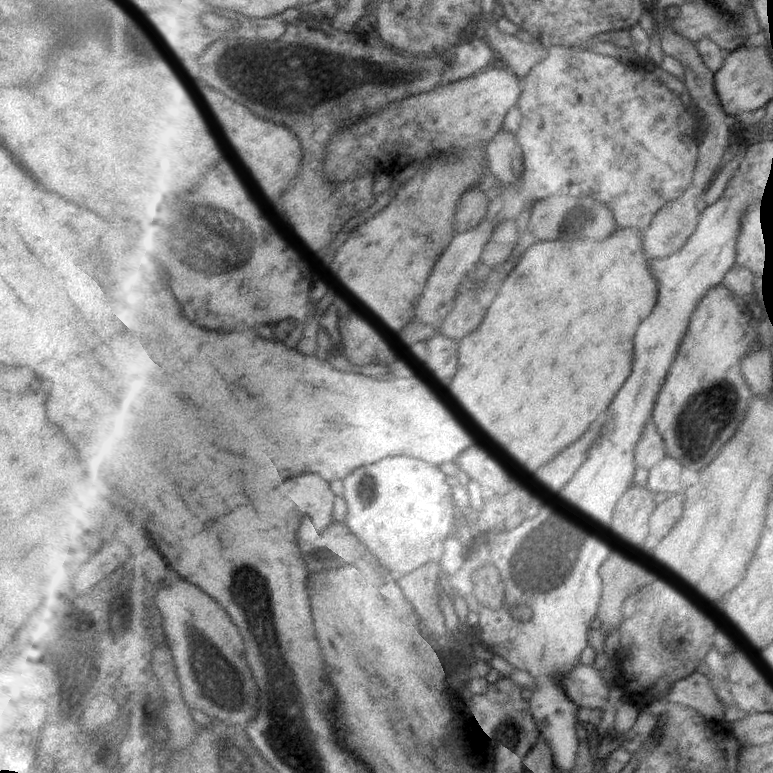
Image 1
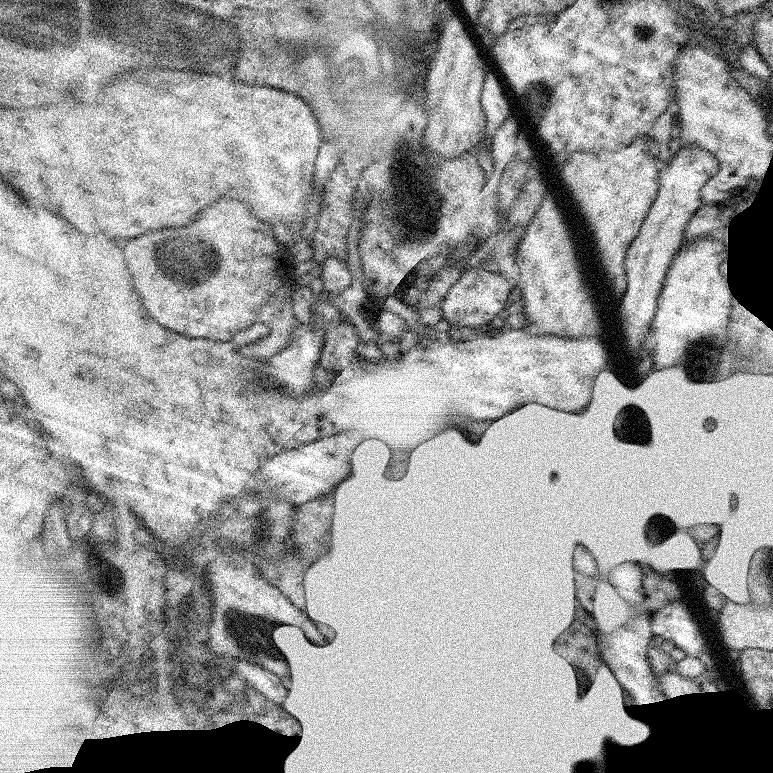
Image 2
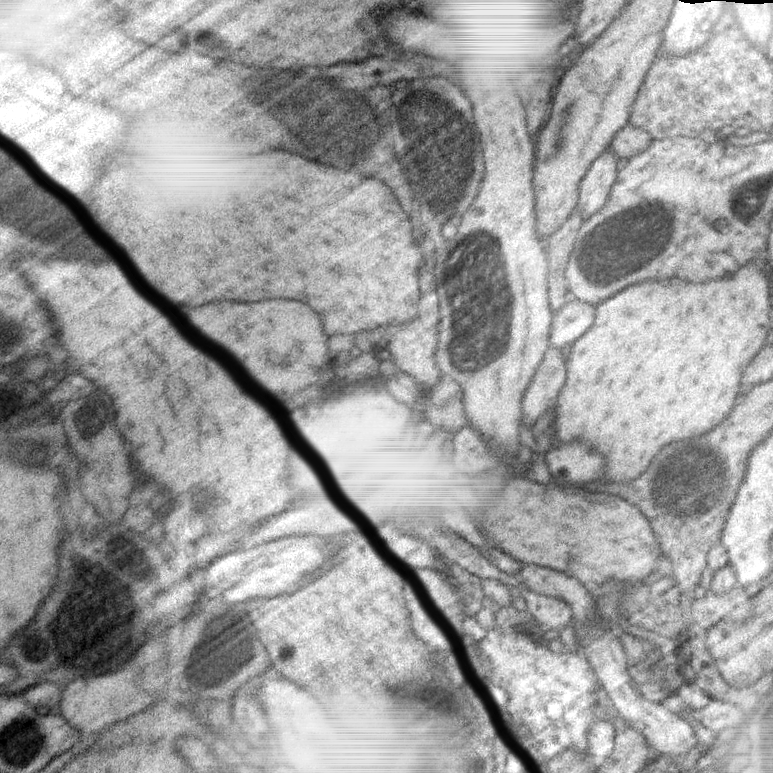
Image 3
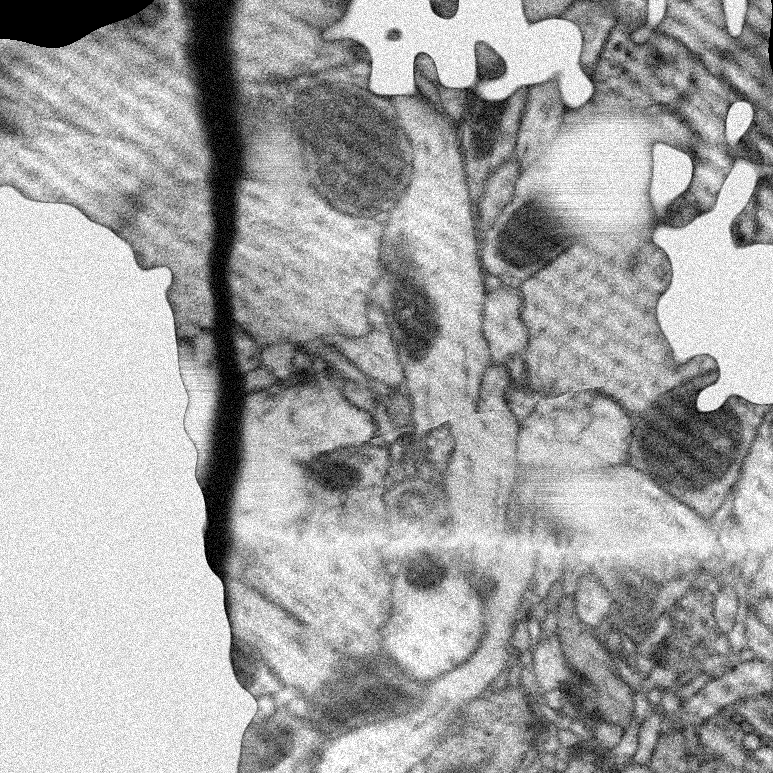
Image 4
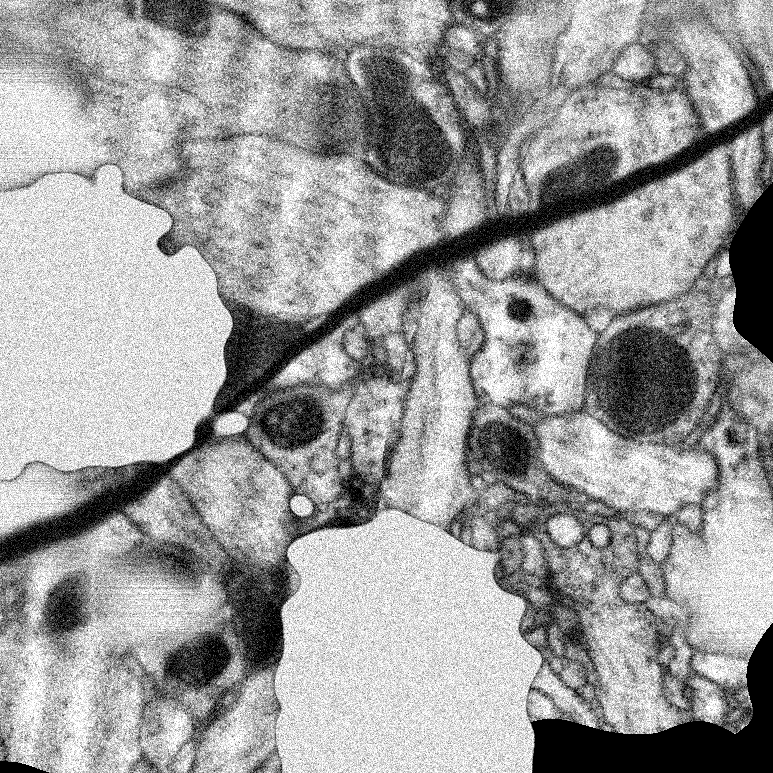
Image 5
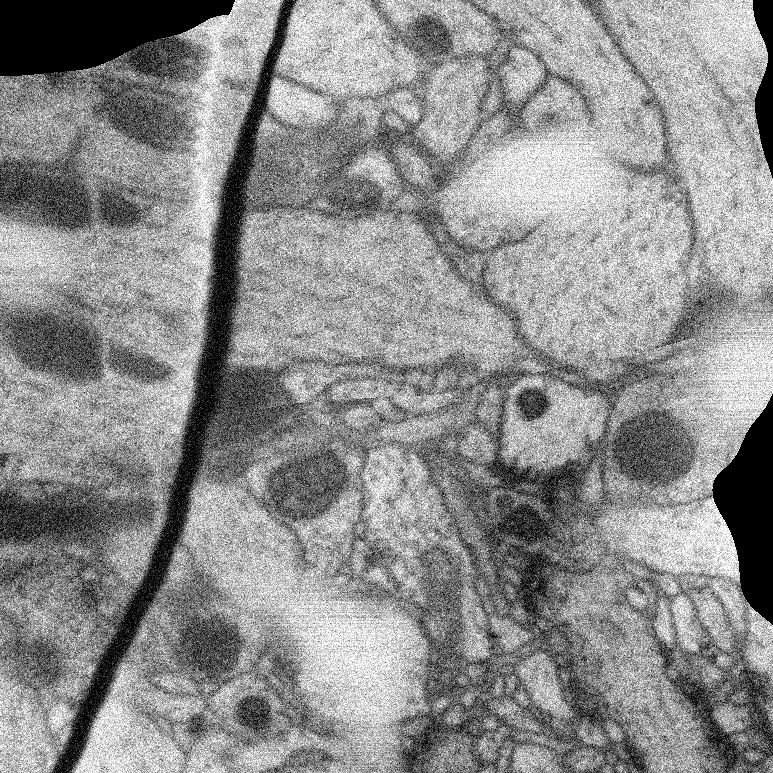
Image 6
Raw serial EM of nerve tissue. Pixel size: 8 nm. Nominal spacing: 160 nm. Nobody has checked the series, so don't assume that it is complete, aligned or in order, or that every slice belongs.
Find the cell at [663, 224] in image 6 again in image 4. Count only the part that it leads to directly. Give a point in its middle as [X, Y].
[612, 321]

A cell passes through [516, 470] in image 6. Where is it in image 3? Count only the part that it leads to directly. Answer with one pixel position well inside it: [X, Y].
[572, 464]

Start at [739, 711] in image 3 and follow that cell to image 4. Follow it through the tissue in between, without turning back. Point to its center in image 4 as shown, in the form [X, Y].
[755, 677]

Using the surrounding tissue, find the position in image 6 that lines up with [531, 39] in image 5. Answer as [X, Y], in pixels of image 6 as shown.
[450, 71]

